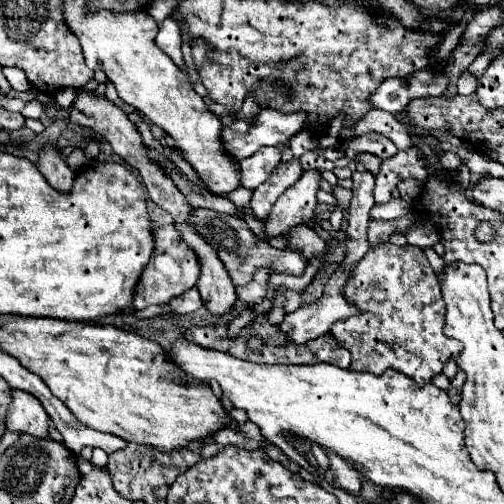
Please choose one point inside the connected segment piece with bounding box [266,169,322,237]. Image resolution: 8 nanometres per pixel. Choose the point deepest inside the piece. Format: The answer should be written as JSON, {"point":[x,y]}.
{"point":[297,205]}

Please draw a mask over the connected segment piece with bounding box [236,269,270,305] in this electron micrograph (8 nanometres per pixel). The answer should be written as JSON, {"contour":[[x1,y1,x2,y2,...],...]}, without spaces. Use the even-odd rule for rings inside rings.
{"contour":[[260,269,260,271,254,275,252,283,248,283,246,287,236,287,236,293,238,293,238,297,242,299,244,305,258,305,258,303,264,299,268,275,270,275,268,269]]}

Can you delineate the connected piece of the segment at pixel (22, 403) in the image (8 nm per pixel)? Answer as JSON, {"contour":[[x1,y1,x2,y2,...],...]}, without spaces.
{"contour":[[12,389,12,397,14,397,14,401,6,415,6,427,10,431,48,439,50,437,48,435,50,417,48,417,46,409,42,407,42,403,34,395,30,395,26,391,18,391,18,389]]}

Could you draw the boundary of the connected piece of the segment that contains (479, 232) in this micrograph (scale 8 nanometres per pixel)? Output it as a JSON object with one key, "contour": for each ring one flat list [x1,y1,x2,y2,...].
{"contour":[[482,221,482,223,478,225,478,229,476,229,476,239,482,241,482,243,488,243,488,241,492,241,494,237,496,237,494,225,488,223,488,221]]}

